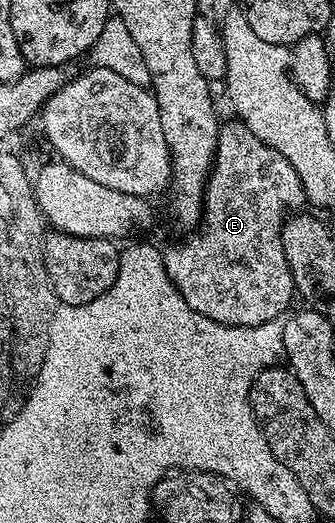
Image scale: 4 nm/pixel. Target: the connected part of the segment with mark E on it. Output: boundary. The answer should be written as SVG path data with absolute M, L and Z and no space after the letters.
M223 123L218 129L218 149L214 151L214 163L206 178L200 223L183 240L163 247L161 253L168 278L176 290L180 290L188 306L221 324L258 326L281 317L290 299L295 299L292 270L282 249L282 225L291 213L307 203L307 199L296 170L292 170L292 162L288 162L280 150L260 142L245 124L233 123Z

